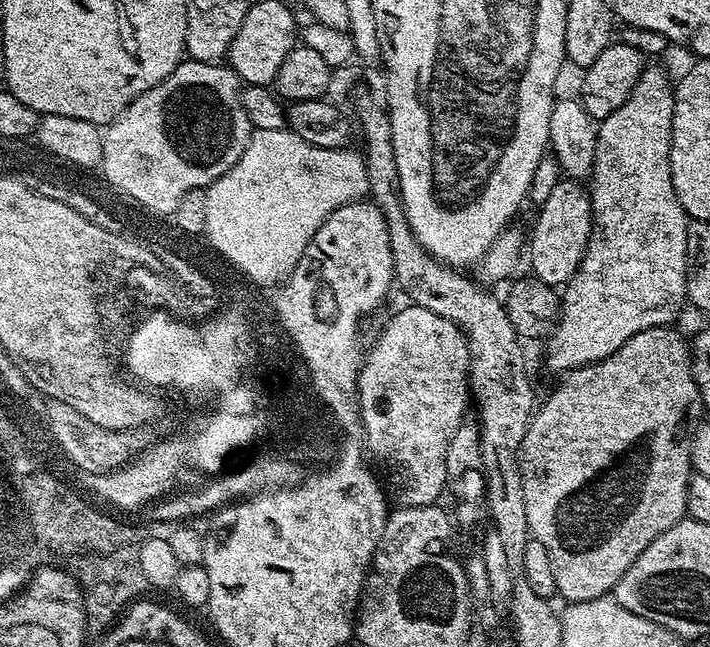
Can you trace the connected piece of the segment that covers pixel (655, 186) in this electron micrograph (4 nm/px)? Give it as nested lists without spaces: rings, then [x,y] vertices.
[[[648,66],[634,90],[630,90],[630,98],[614,114],[599,121],[597,154],[590,175],[592,233],[578,270],[563,285],[560,320],[546,340],[548,364],[559,374],[605,360],[642,330],[675,325],[684,304],[686,308],[690,218],[684,213],[682,202],[678,202],[668,157],[675,105],[673,77]]]

